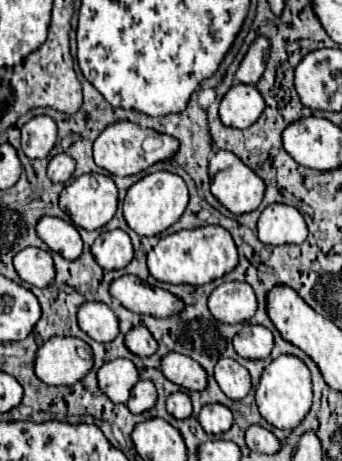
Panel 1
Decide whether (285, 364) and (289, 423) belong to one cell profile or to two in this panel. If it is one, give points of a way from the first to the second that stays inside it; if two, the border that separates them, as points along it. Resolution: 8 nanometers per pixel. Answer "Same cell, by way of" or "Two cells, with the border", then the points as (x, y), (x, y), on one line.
Same cell, by way of (281, 394)

